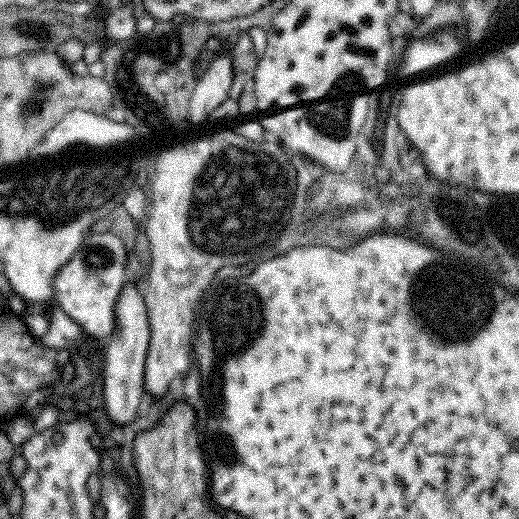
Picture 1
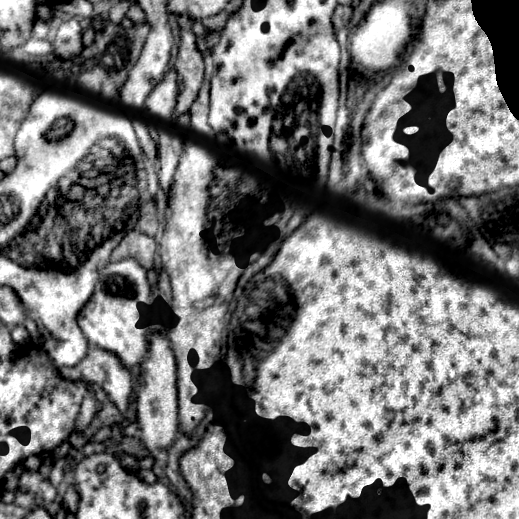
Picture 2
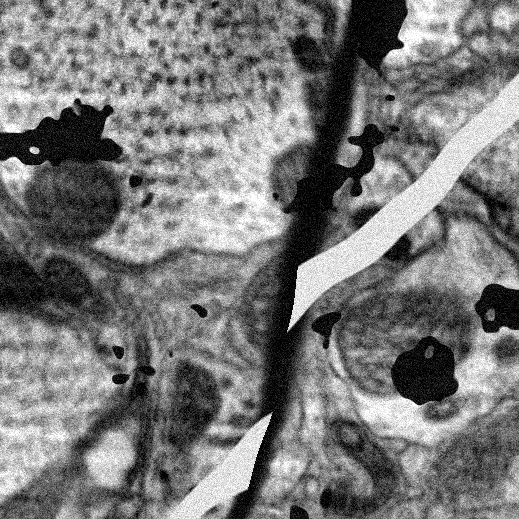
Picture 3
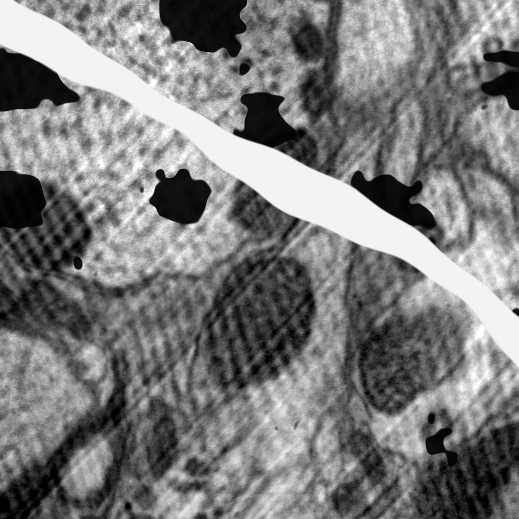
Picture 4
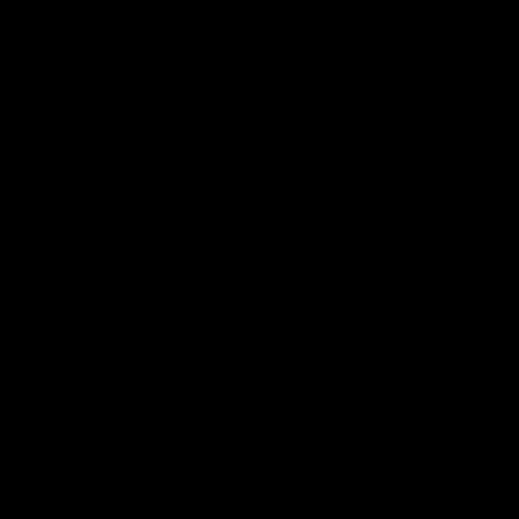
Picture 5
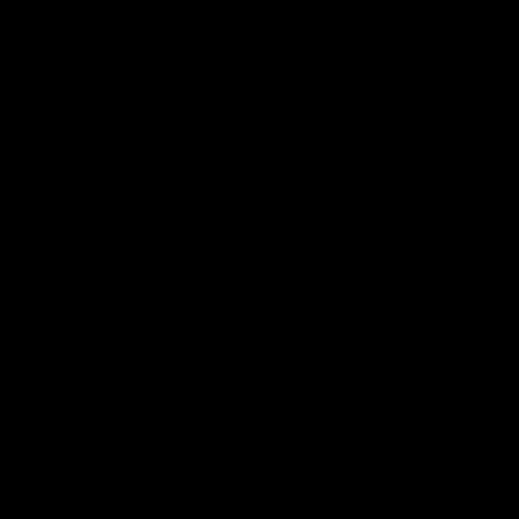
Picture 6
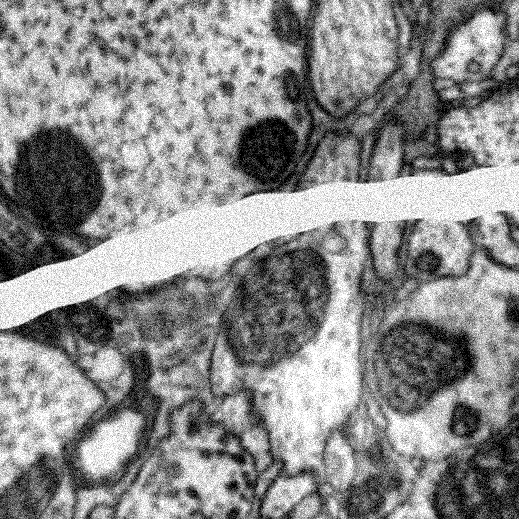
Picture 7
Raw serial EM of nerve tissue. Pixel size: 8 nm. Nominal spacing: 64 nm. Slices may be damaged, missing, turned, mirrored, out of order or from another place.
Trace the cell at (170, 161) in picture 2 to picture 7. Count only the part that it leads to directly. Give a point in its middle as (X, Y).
(339, 464)

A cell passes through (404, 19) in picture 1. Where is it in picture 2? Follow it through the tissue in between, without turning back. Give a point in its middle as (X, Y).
(342, 14)

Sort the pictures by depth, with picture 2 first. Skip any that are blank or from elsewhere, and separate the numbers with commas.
2, 1, 3, 4, 7

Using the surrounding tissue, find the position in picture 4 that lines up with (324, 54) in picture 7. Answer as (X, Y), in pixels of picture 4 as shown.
(346, 61)

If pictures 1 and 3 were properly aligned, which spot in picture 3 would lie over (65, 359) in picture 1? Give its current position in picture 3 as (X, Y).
(411, 129)

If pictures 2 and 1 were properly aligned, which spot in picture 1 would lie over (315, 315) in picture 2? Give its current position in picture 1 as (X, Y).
(280, 337)

